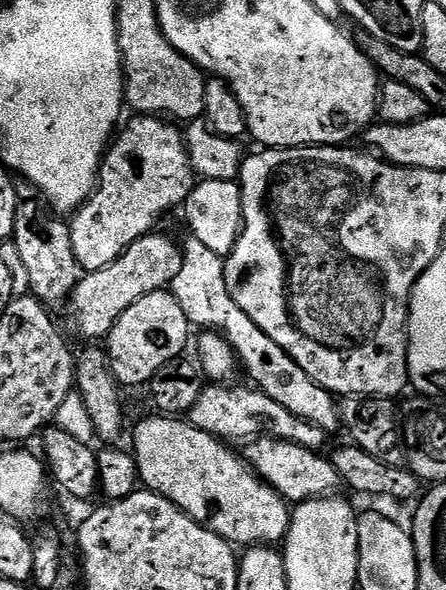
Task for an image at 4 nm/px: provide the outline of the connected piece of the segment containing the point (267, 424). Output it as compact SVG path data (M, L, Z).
M208 383L205 384L202 395L198 399L198 403L194 403L194 407L186 414L186 420L189 425L198 427L202 431L211 433L214 437L219 437L228 443L236 443L232 441L244 441L255 439L257 437L269 436L279 437L282 441L293 441L299 445L304 445L307 449L323 450L325 430L320 429L310 422L302 420L298 415L294 415L290 411L286 411L286 407L282 407L282 403L274 403L274 399L270 399L265 393L260 392L255 387L247 387L243 389L240 385L228 385L232 383Z

